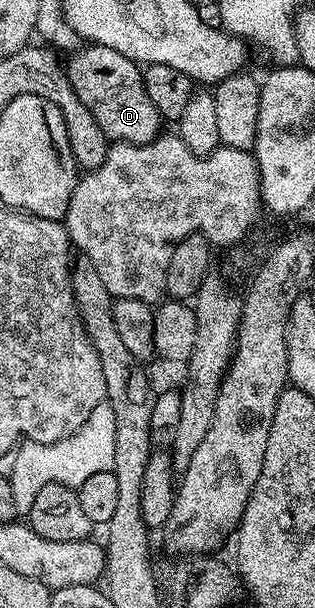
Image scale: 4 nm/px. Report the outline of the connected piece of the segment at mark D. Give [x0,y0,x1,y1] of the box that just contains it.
[65,44,165,145]

